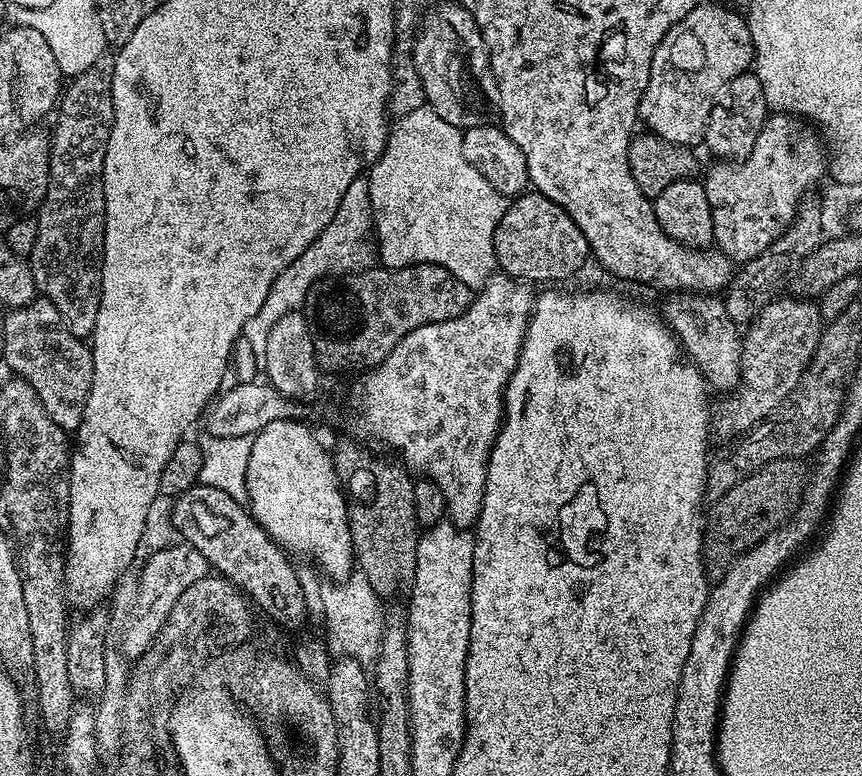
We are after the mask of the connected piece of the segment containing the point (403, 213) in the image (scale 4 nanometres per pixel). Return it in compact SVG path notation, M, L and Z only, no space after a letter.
M424 103L411 114L399 117L391 125L388 141L375 162L367 169L370 206L376 227L378 260L386 268L405 268L411 264L437 264L454 274L473 290L484 287L497 271L494 254L494 230L502 222L509 201L462 154L464 133L450 126L434 108Z

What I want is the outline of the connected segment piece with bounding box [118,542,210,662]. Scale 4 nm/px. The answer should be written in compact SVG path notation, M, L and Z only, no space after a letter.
M175 542L169 548L160 548L144 564L144 569L139 569L140 589L138 590L138 602L134 606L132 615L127 617L124 633L120 636L118 647L129 661L136 662L143 655L156 636L163 630L167 619L170 618L170 610L174 602L178 600L186 588L194 584L202 577L209 575L210 566L198 550L191 548L189 544Z

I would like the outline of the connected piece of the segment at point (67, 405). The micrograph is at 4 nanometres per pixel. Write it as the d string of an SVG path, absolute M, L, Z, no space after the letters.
M37 298L22 308L11 309L4 320L4 360L13 368L19 379L26 381L38 394L44 404L46 414L58 422L64 432L75 433L82 422L82 414L86 410L86 402L90 394L90 386L94 378L94 362L92 349L81 337L70 334L58 314L58 310L49 300Z

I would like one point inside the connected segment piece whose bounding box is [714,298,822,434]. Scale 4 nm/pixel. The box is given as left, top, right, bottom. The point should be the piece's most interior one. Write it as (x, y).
(777, 347)

